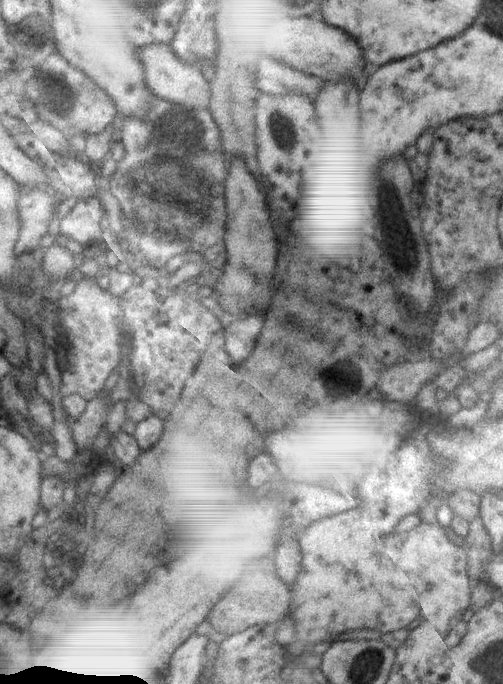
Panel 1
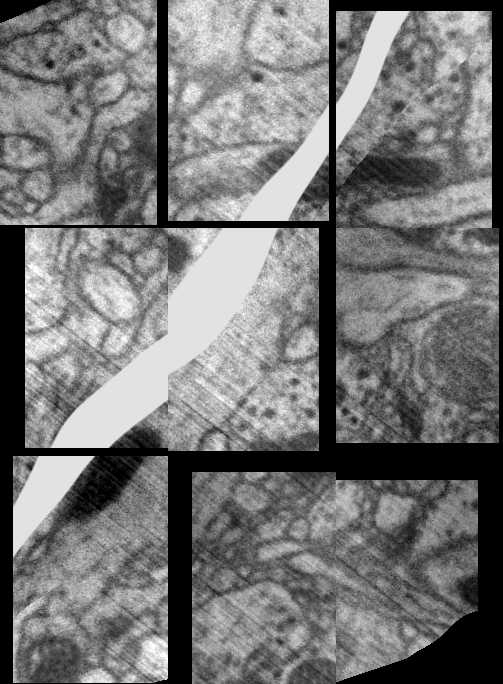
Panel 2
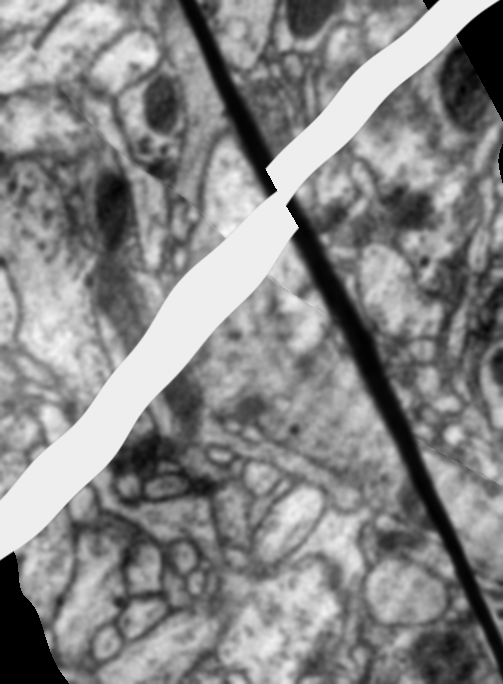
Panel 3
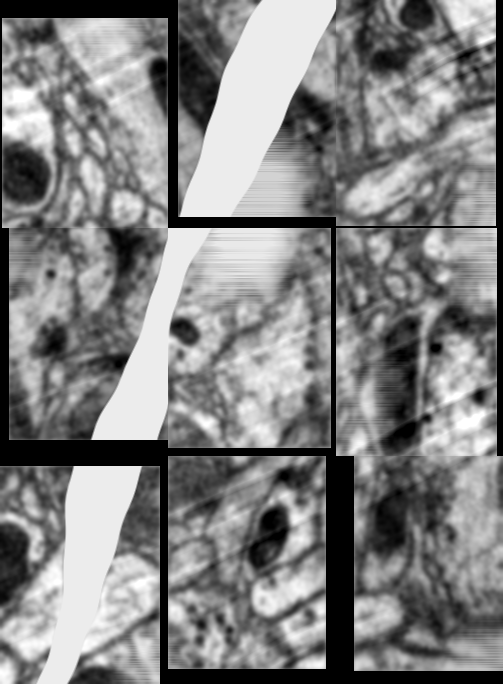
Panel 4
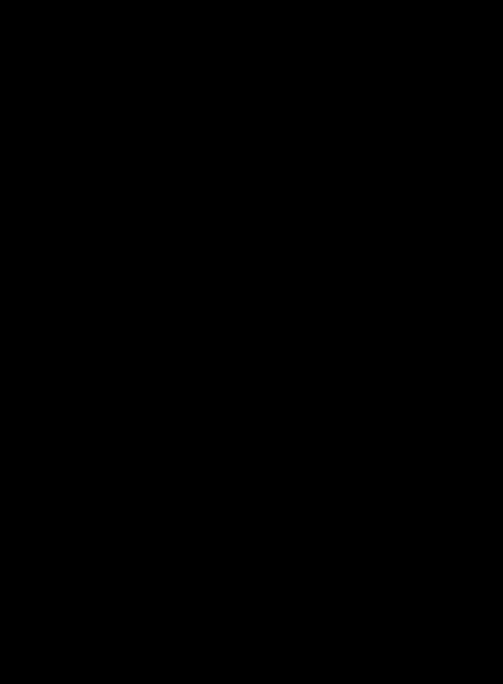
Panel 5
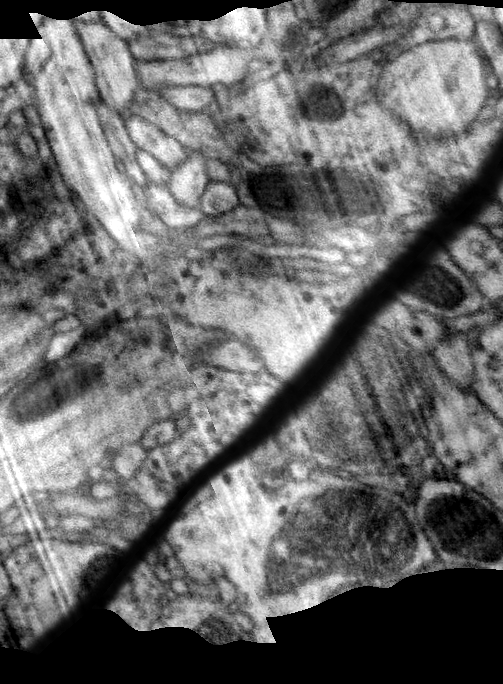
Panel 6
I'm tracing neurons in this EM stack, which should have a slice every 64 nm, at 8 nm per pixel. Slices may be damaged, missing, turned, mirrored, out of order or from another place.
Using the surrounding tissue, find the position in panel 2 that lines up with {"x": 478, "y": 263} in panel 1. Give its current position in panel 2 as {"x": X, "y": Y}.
{"x": 265, "y": 97}

